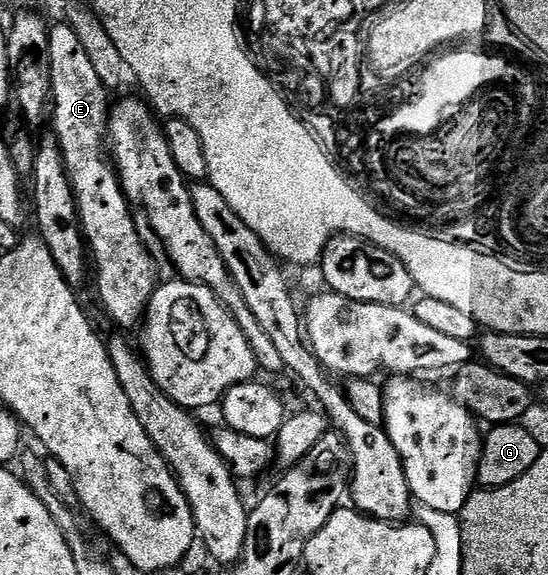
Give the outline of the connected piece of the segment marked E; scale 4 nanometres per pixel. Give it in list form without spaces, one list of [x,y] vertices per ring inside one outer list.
[[[58,20],[50,26],[48,36],[48,60],[50,61],[50,97],[52,99],[53,133],[58,136],[58,145],[62,149],[62,158],[66,161],[66,171],[74,189],[74,199],[78,201],[78,215],[82,221],[82,236],[86,240],[92,274],[98,277],[98,298],[106,309],[106,314],[115,322],[115,327],[137,327],[143,321],[150,297],[159,285],[160,277],[154,271],[154,258],[142,247],[142,238],[138,235],[138,226],[134,223],[132,203],[122,191],[122,180],[117,169],[108,157],[108,127],[110,124],[111,99],[106,86],[96,74],[95,66],[87,55],[83,43],[65,20]]]

